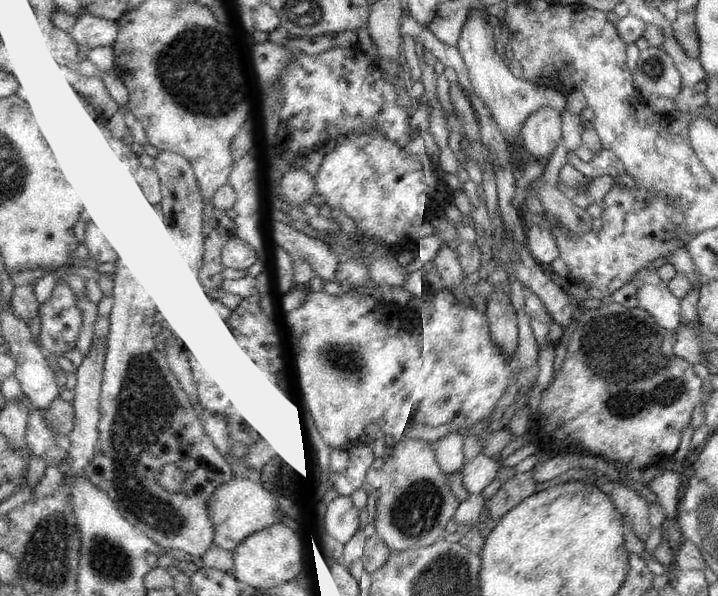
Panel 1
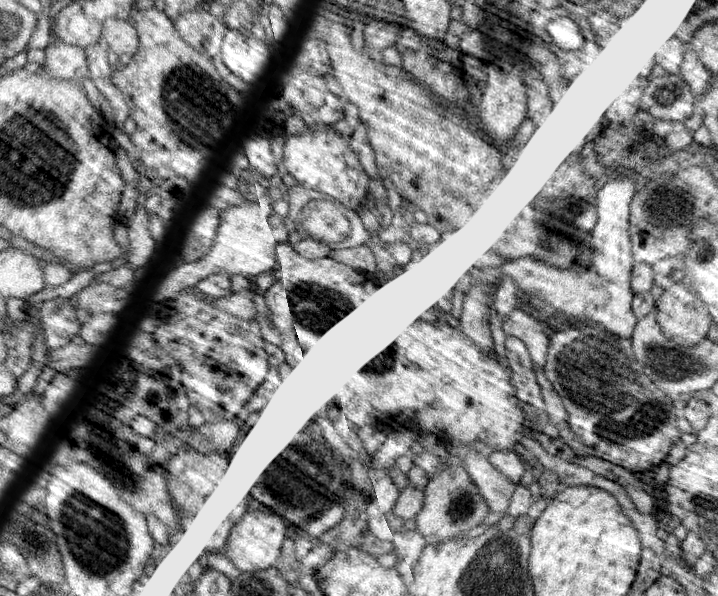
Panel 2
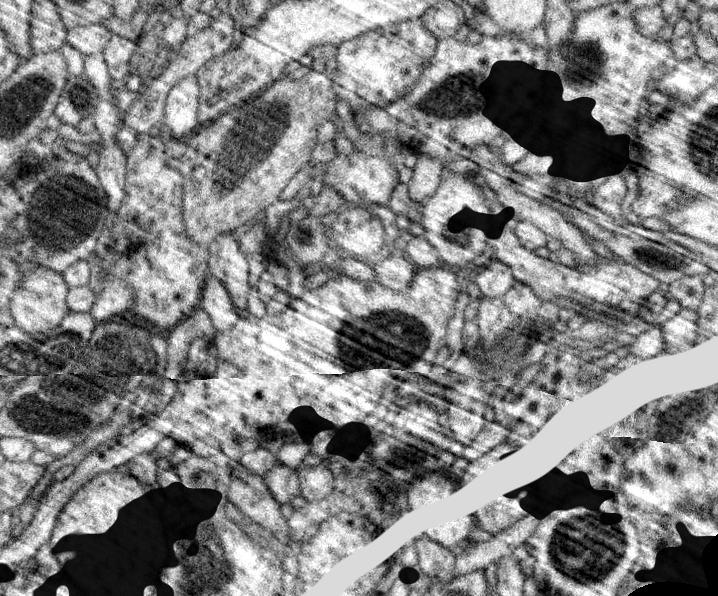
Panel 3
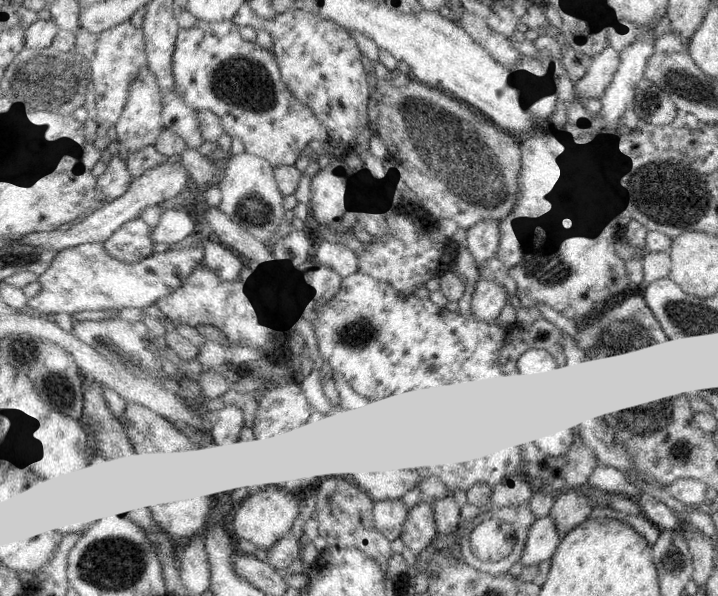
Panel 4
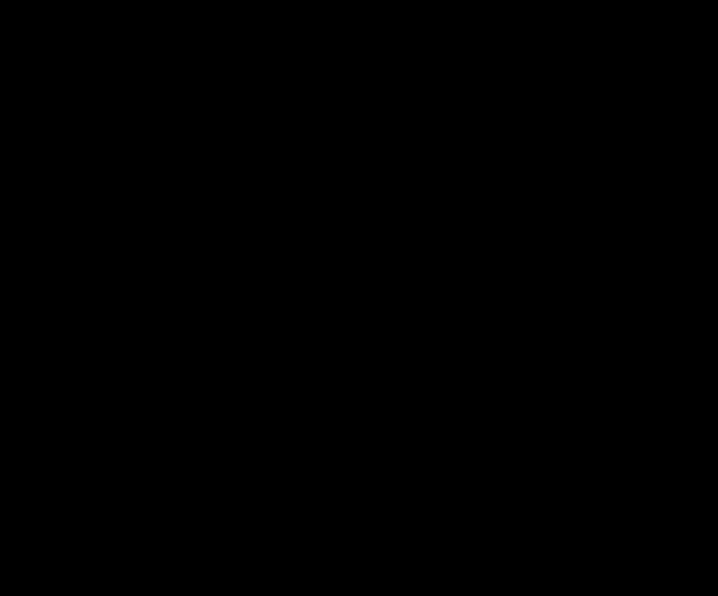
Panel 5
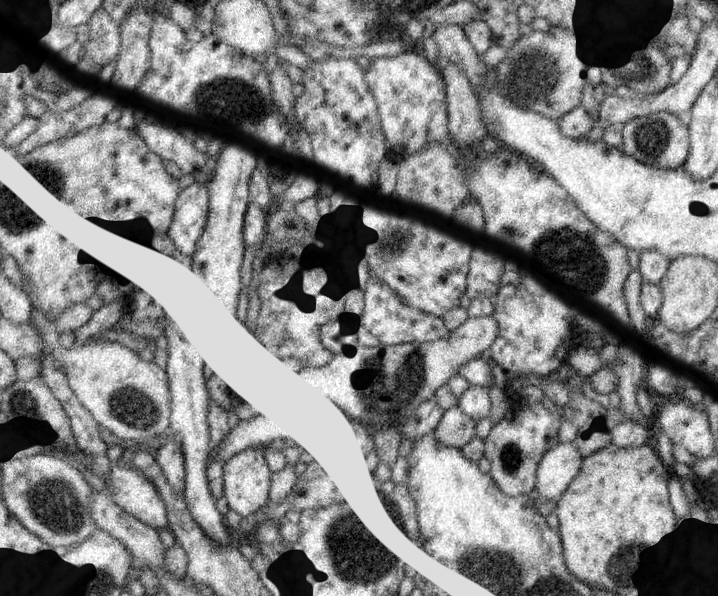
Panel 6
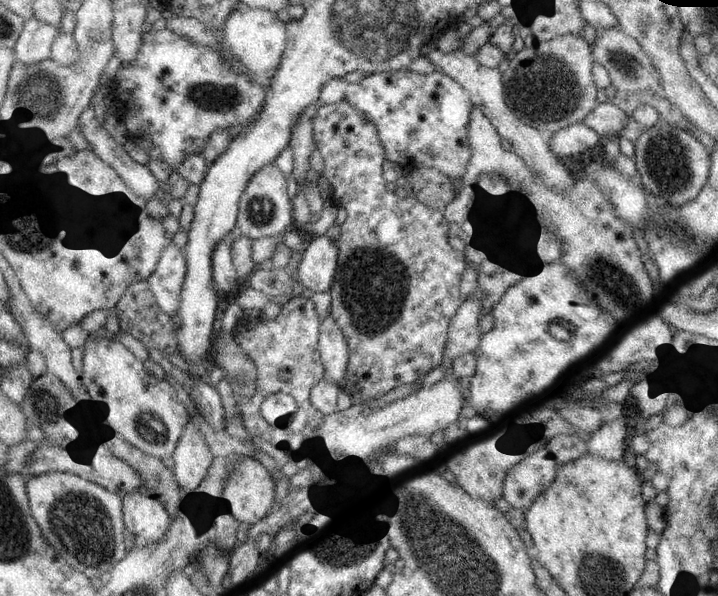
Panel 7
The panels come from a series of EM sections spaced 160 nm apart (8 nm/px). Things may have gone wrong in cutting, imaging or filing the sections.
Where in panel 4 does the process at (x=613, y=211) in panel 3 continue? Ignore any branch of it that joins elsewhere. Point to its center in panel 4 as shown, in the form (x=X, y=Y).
(x=115, y=181)

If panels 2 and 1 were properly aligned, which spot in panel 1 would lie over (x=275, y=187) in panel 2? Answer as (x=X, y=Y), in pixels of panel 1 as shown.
(x=302, y=227)

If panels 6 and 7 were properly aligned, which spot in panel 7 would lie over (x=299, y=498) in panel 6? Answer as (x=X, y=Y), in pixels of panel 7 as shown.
(x=306, y=514)

